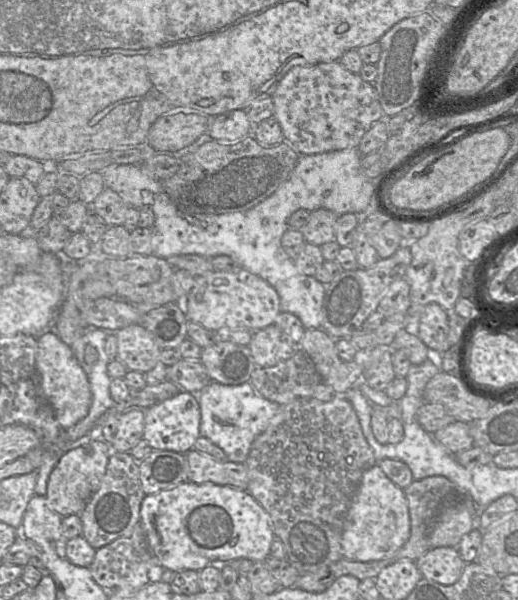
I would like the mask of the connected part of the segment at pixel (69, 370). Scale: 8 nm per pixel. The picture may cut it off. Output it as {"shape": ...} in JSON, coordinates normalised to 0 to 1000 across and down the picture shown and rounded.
{"shape":[[[91,550],[73,560],[69,622],[79,662],[120,713],[137,713],[168,693],[178,670],[168,623],[143,593],[137,577],[124,572],[104,552]]]}

